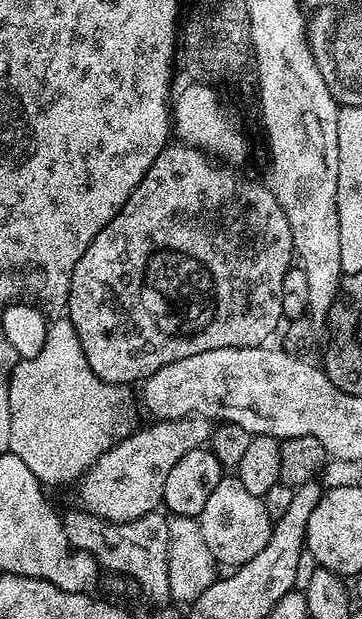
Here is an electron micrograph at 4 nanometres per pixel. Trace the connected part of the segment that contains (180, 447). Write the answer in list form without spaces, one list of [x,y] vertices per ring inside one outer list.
[[[185,416],[176,420],[155,420],[148,428],[132,431],[114,444],[78,481],[79,496],[83,499],[82,507],[93,512],[102,520],[136,520],[137,518],[156,511],[163,503],[165,481],[169,479],[169,470],[177,466],[185,454],[194,448],[202,448],[210,441],[213,433],[212,421],[206,416]]]

